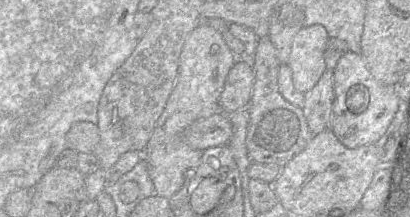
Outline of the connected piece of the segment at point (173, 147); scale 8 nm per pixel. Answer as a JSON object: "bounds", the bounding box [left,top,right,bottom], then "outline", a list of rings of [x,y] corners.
{"bounds":[142,26,236,199],"outline":[[[197,26],[185,40],[173,90],[142,152],[155,195],[170,199],[182,188],[188,170],[199,166],[203,151],[189,147],[183,141],[182,134],[195,121],[224,113],[220,109],[219,98],[235,61],[236,57],[225,42],[223,33],[210,26]]]}

